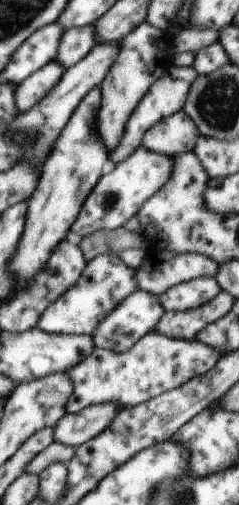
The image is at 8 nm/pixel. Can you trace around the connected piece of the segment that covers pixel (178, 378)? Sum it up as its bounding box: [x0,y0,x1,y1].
[66,331,221,413]

